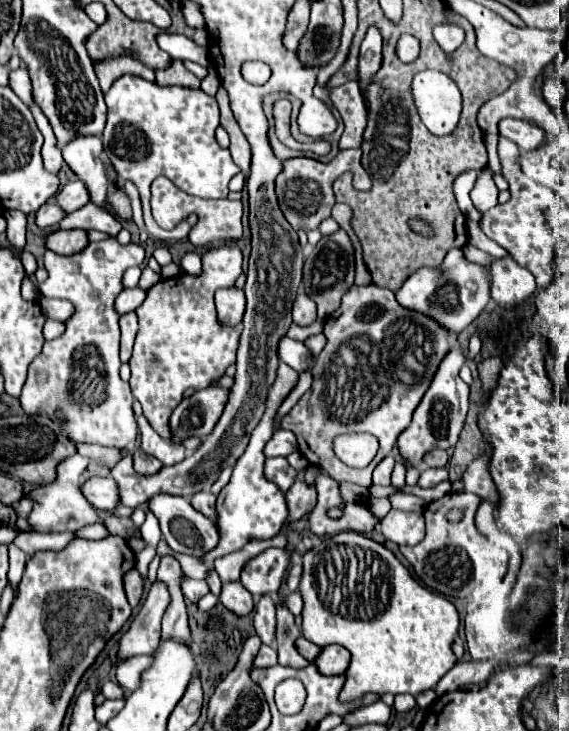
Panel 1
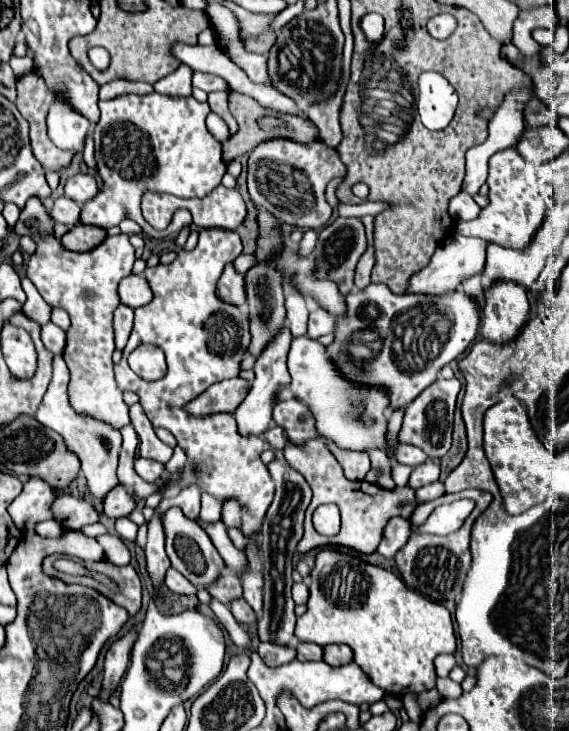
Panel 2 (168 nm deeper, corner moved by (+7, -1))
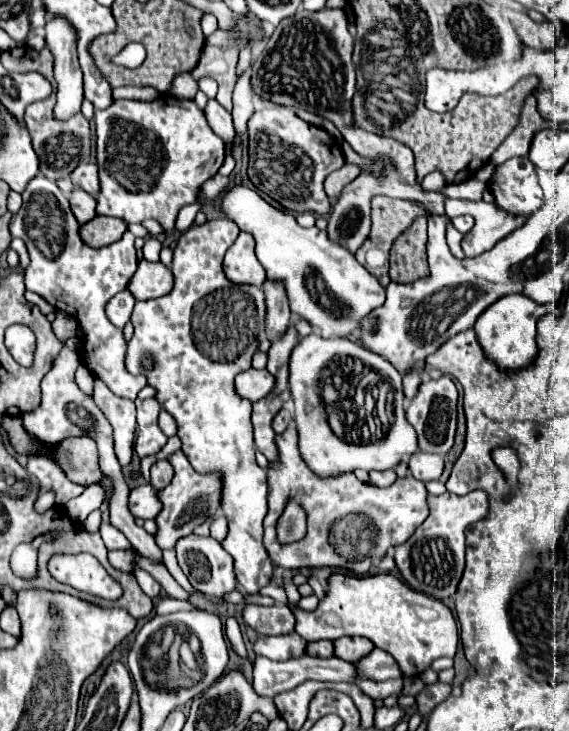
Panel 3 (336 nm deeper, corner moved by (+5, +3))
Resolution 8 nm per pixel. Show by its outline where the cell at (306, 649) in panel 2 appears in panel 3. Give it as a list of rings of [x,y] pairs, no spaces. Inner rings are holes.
[[[318,640],[318,642],[310,642],[306,648],[308,656],[318,656],[318,658],[330,658],[334,654],[334,646],[330,640]]]

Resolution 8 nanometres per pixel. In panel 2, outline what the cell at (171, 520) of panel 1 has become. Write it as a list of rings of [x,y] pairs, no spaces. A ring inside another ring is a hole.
[[[172,508],[172,510],[168,510],[168,514],[164,514],[164,530],[166,530],[166,552],[168,552],[168,558],[170,558],[170,564],[190,584],[204,590],[220,578],[226,564],[220,558],[218,550],[212,546],[212,540],[208,538],[208,534],[204,532],[204,528],[198,522],[188,522],[188,518],[184,518],[180,514],[180,510]]]

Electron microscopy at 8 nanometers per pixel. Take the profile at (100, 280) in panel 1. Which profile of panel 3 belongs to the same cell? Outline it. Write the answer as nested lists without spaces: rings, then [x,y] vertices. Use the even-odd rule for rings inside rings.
[[[36,176],[26,186],[24,204],[20,212],[12,216],[10,230],[12,234],[15,232],[13,238],[22,238],[26,242],[30,254],[30,264],[24,270],[26,290],[40,294],[56,310],[74,316],[84,334],[84,342],[78,348],[82,364],[114,394],[136,400],[136,394],[146,386],[146,378],[132,376],[124,368],[126,342],[122,330],[118,330],[104,312],[108,300],[126,290],[128,280],[136,272],[134,234],[126,232],[118,242],[106,248],[88,248],[78,236],[78,222],[70,212],[66,196],[44,176]]]

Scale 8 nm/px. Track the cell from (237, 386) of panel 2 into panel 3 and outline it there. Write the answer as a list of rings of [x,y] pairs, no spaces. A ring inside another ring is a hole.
[[[246,370],[236,376],[236,394],[240,398],[246,398],[250,402],[256,402],[264,398],[272,386],[274,386],[274,376],[268,370]]]

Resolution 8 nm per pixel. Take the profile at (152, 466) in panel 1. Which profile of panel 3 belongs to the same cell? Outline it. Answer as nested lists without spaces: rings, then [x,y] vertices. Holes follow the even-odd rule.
[[[158,460],[158,462],[150,468],[152,486],[154,486],[156,490],[160,490],[160,488],[168,486],[168,484],[170,484],[170,480],[172,480],[172,476],[174,476],[174,470],[172,470],[172,466],[170,466],[170,462],[168,462],[168,460]]]

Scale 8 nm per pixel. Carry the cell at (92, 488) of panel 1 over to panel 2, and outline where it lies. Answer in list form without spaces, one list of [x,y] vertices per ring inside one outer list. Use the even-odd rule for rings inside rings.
[[[116,486],[114,490],[108,492],[108,498],[104,500],[104,514],[108,518],[124,518],[130,516],[136,508],[136,500],[134,496],[128,494],[128,490],[124,486]]]

